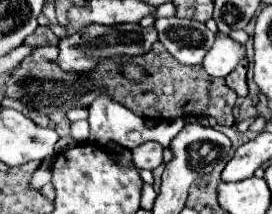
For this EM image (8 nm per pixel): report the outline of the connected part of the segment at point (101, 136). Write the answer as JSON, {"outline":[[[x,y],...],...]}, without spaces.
{"outline":[[[98,96],[92,104],[90,104],[90,116],[88,116],[88,122],[90,122],[90,142],[92,144],[98,144],[98,146],[104,146],[106,142],[114,140],[118,142],[120,146],[124,148],[136,148],[148,140],[156,140],[160,142],[164,148],[172,142],[172,138],[180,132],[180,128],[184,126],[184,120],[174,120],[174,122],[166,122],[162,120],[156,128],[146,128],[144,126],[144,120],[140,116],[136,116],[134,112],[130,112],[128,108],[116,104],[116,100],[112,100],[112,96]]]}

